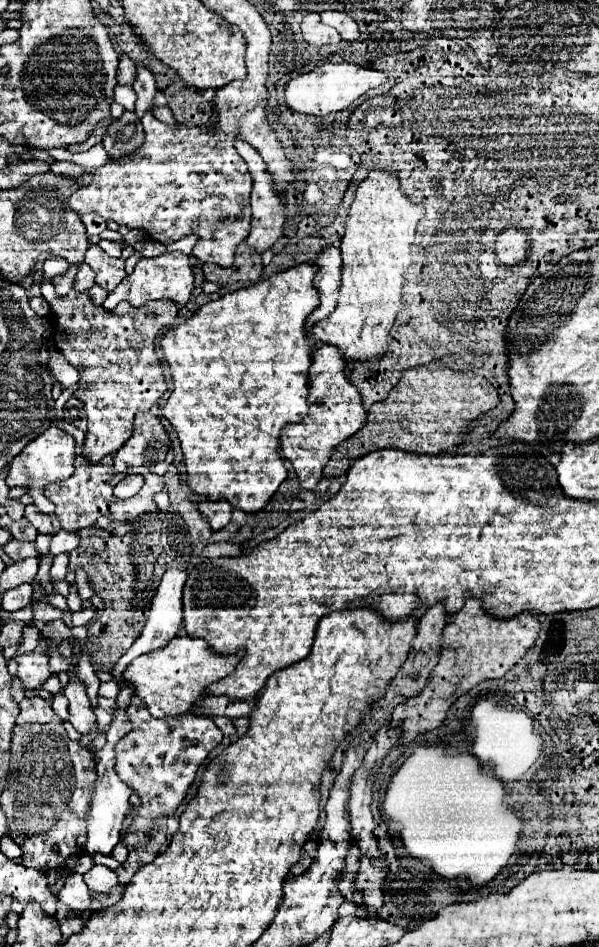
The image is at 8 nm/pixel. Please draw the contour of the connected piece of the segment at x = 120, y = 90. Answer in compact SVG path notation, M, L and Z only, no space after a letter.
M117 85L117 89L115 89L115 103L123 105L127 111L133 111L133 105L135 105L135 91L133 91L133 87Z

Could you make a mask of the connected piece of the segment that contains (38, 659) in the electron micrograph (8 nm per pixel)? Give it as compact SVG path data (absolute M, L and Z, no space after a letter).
M41 649L17 655L15 661L19 663L17 675L19 675L25 689L41 687L51 677L49 657L47 657L47 653L41 653Z

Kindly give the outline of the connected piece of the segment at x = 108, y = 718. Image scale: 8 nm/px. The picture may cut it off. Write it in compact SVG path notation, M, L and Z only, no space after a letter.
M91 705L91 707L92 707L94 713L96 714L98 728L99 728L100 732L106 733L106 731L108 730L109 725L112 721L112 716L98 705L96 705L96 706Z

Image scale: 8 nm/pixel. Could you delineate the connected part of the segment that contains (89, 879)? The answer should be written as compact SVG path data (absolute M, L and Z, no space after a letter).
M95 865L95 867L85 875L85 883L89 885L91 891L109 893L109 889L117 885L117 875L115 875L115 871L111 871L109 867Z

